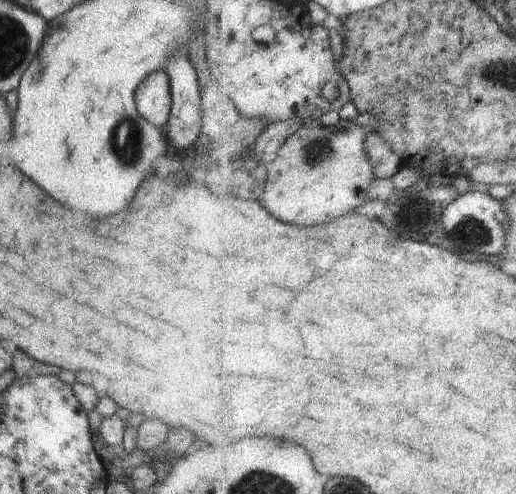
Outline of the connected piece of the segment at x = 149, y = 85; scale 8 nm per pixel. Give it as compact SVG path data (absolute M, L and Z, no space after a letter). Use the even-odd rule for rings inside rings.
M163 69L145 75L134 89L137 113L158 128L167 121L170 112L170 85Z

